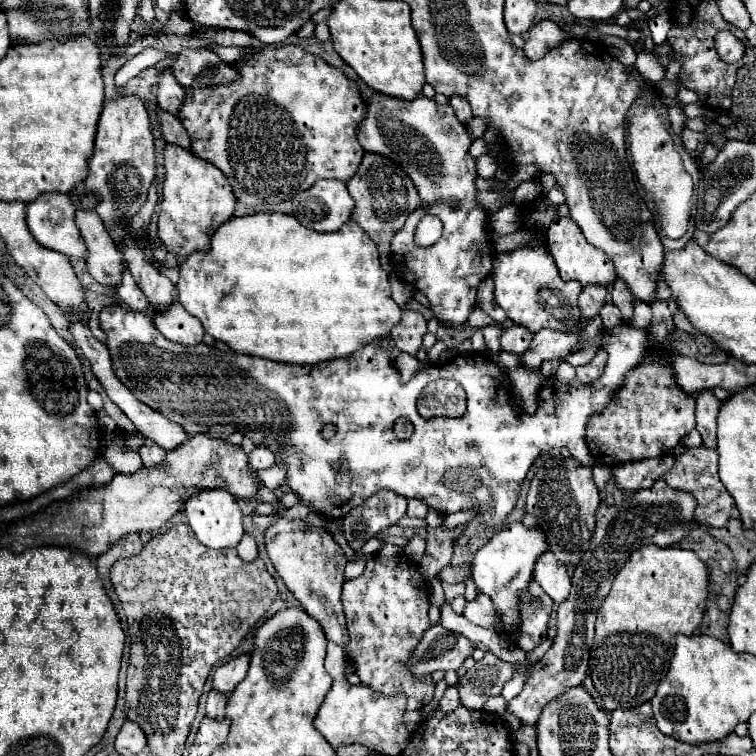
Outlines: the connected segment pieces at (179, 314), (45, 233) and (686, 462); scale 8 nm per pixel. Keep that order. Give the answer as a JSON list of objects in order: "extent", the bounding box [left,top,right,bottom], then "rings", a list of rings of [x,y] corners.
[{"extent":[151,302,205,346],"rings":[[[173,302],[169,310],[165,310],[163,314],[157,312],[157,316],[151,316],[151,318],[167,340],[179,342],[183,346],[195,346],[203,342],[205,330],[201,322],[189,312],[185,312],[185,308],[181,308],[179,302]]]},{"extent":[27,192,85,258],"rings":[[[45,192],[41,194],[37,200],[31,200],[27,202],[27,226],[33,234],[33,238],[49,248],[49,250],[55,250],[55,252],[61,252],[69,258],[85,258],[85,242],[75,226],[75,220],[73,220],[73,206],[71,206],[71,200],[67,194],[55,194],[55,192]]]},{"extent":[663,446,735,528],"rings":[[[705,446],[685,448],[681,454],[677,454],[677,462],[675,462],[673,470],[667,472],[663,476],[663,480],[675,490],[683,490],[683,492],[693,494],[693,498],[697,500],[697,508],[695,508],[695,522],[697,524],[705,524],[705,526],[711,526],[711,528],[727,526],[727,522],[731,518],[731,510],[735,508],[735,502],[719,480],[717,452],[715,450],[705,448]]]}]

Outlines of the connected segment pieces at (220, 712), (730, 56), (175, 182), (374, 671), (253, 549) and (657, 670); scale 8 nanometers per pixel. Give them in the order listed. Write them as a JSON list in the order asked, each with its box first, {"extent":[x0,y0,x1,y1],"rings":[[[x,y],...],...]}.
[{"extent":[207,692,227,720],"rings":[[[209,692],[207,696],[207,716],[213,718],[213,720],[223,720],[225,718],[225,702],[227,702],[227,696],[225,694],[217,694],[217,692]]]},{"extent":[715,30,745,64],"rings":[[[721,30],[715,36],[715,48],[721,60],[727,64],[735,64],[745,56],[745,44],[731,32],[731,30]]]},{"extent":[157,144,235,256],"rings":[[[165,144],[163,168],[163,200],[157,222],[159,240],[177,256],[189,256],[195,250],[207,250],[211,234],[235,212],[235,196],[227,178],[213,164],[177,144]]]},{"extent":[343,558,433,710],"rings":[[[369,558],[365,572],[343,584],[343,610],[351,638],[347,654],[361,684],[387,694],[389,698],[403,694],[409,700],[409,710],[421,710],[429,704],[433,698],[431,676],[425,680],[413,680],[403,668],[421,634],[431,626],[427,618],[429,582],[419,574],[419,566],[415,562],[409,564],[407,558]]]},{"extent":[237,534,257,562],"rings":[[[243,534],[241,542],[237,544],[237,552],[239,552],[241,560],[245,560],[245,562],[251,562],[251,560],[255,560],[255,558],[257,558],[257,544],[255,544],[253,536],[249,536],[249,534]]]},{"extent":[589,546,707,710],"rings":[[[643,546],[631,554],[627,564],[619,570],[613,580],[611,592],[603,600],[603,606],[595,624],[595,642],[589,660],[589,674],[597,692],[601,694],[603,708],[625,710],[649,702],[661,680],[665,680],[669,662],[675,648],[675,636],[691,636],[701,624],[707,600],[707,568],[691,550],[681,548],[659,548]]]}]

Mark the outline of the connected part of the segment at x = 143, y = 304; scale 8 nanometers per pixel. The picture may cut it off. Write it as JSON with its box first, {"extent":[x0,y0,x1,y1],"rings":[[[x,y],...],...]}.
{"extent":[117,270,147,312],"rings":[[[129,270],[123,272],[123,282],[121,282],[117,294],[119,294],[119,298],[121,298],[131,310],[139,310],[139,312],[145,312],[145,310],[147,310],[147,298],[145,298],[145,294],[139,290],[139,286],[135,284],[135,280],[133,280],[133,276],[131,276]]]}

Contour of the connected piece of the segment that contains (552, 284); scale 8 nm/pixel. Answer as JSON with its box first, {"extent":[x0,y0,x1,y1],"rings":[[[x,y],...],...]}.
{"extent":[491,246,583,332],"rings":[[[545,246],[517,248],[513,252],[499,254],[493,260],[491,276],[495,280],[495,300],[515,324],[523,324],[531,332],[539,332],[541,328],[571,332],[577,328],[581,318],[577,310],[577,296],[583,286],[577,282],[565,282],[557,276],[557,266]]]}

